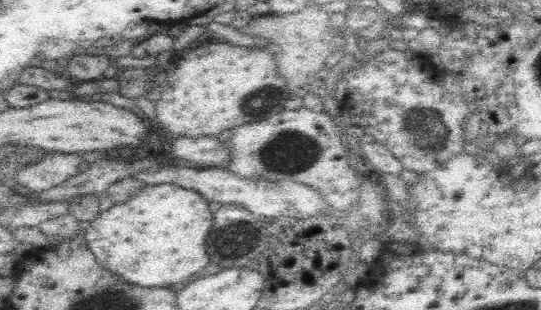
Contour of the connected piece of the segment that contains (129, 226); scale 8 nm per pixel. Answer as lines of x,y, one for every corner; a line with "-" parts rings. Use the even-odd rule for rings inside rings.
169,183
145,185
143,190
139,190
125,202
114,205
106,203
99,216
84,225
85,241
95,260
101,266
105,266
109,272
121,276
125,282
139,284
145,288
153,288
153,286
167,288
171,284
177,284
197,274
209,264
209,256
205,252
205,238
213,224
213,214
211,214
213,208
211,202
195,190
-
161,218
171,218
171,226
163,226
167,222

